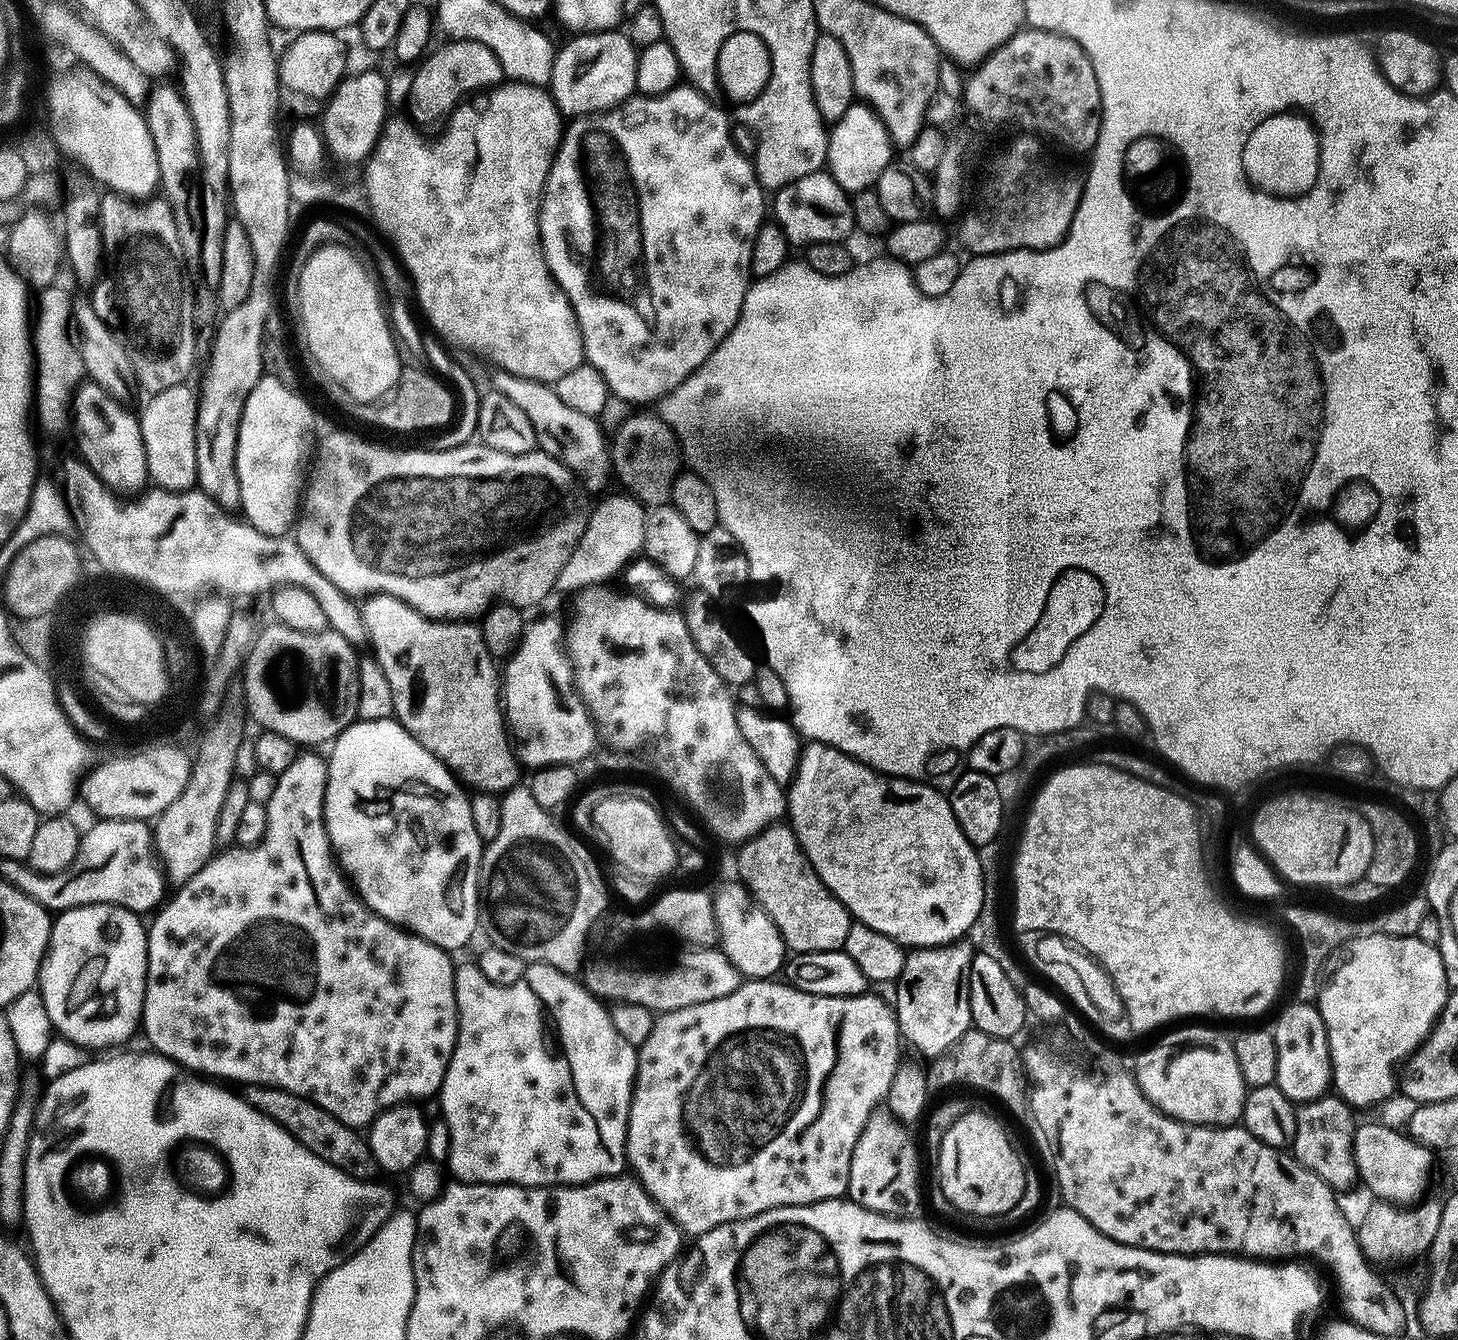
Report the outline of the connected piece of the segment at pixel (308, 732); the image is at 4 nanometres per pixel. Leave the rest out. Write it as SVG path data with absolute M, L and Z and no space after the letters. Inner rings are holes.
M272 622L251 641L242 664L242 683L244 703L249 717L260 723L265 732L282 734L290 738L297 746L316 746L335 741L336 737L357 719L355 698L358 694L356 685L357 649L342 634L325 630L307 632L290 630L290 626Z

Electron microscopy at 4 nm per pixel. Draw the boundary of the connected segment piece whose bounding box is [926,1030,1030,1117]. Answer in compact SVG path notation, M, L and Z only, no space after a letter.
M970 1030L962 1034L953 1048L947 1048L927 1065L929 1093L936 1094L952 1083L969 1084L972 1088L981 1088L982 1091L997 1096L1014 1115L1027 1117L1030 1112L1030 1084L1026 1079L1022 1052L1012 1044L1015 1043L1011 1039L1003 1040L985 1032Z

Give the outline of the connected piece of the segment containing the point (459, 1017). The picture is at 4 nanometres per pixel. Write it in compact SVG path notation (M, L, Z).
M479 963L455 965L456 977L454 978L454 990L456 991L456 1045L452 1051L452 1057L448 1063L448 1069L444 1075L444 1081L438 1093L438 1099L443 1112L442 1119L446 1122L446 1126L450 1130L450 1150L446 1167L453 1172L457 1181L466 1184L521 1184L527 1188L551 1188L553 1186L567 1186L569 1184L591 1184L593 1180L607 1180L609 1176L619 1176L626 1168L626 1145L628 1142L628 1111L630 1110L630 1102L632 1101L632 1083L636 1081L636 1054L637 1045L626 1042L626 1038L622 1038L622 1034L618 1034L618 1030L614 1030L614 1022L612 1021L612 1013L601 1001L597 1000L583 983L575 975L560 972L554 966L549 964L528 964L525 967L522 978L518 978L518 982L514 982L510 986L498 986L494 982L490 982L490 978L486 978L486 974L482 974Z

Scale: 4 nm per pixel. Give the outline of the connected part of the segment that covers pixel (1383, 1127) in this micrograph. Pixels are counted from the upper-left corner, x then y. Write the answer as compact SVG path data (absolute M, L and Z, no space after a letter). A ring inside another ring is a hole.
M1361 1123L1356 1129L1352 1153L1356 1158L1356 1170L1363 1187L1371 1191L1377 1201L1412 1206L1425 1195L1424 1187L1432 1172L1434 1152L1403 1131L1400 1132L1395 1132L1388 1124Z

